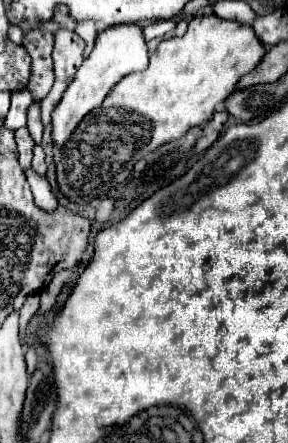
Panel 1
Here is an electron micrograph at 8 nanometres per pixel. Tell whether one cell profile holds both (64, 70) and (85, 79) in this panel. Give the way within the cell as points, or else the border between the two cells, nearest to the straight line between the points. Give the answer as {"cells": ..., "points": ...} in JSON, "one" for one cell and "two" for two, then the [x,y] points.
{"cells":"two","points":[[52,125],[52,112],[55,111],[70,82],[75,78],[76,72],[84,63],[85,57]]}

